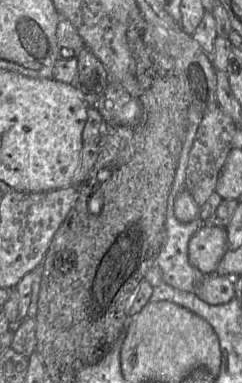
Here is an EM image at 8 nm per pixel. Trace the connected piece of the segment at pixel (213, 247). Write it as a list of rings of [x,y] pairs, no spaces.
[[[202,225],[189,241],[189,262],[204,275],[215,274],[226,250],[225,228]]]

